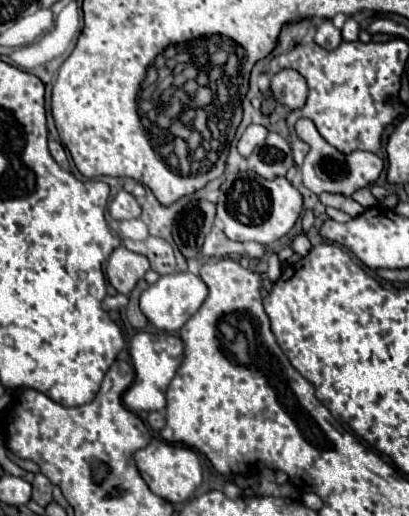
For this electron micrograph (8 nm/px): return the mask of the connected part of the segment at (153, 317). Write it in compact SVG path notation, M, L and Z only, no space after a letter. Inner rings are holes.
M174 272L174 274L160 276L156 284L148 286L140 294L140 310L148 318L148 322L156 326L156 330L176 332L202 306L206 296L208 296L208 286L204 286L204 282L198 276L188 272Z

